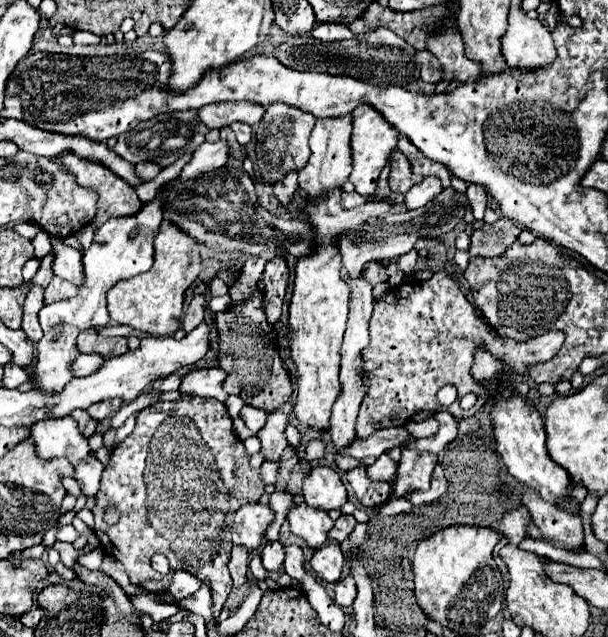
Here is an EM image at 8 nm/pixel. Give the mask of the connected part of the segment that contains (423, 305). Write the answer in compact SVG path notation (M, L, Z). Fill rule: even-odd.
M438 270L430 280L404 282L402 286L392 288L382 302L374 304L374 314L370 318L370 344L362 352L370 388L360 404L356 432L360 438L366 438L378 428L404 426L416 412L442 410L436 392L446 382L458 388L458 398L444 410L450 410L458 418L472 416L470 410L460 408L462 396L474 392L478 394L476 404L484 406L500 388L500 380L478 384L472 378L472 358L474 352L478 352L478 344L502 360L506 370L526 376L532 364L552 360L558 354L558 348L562 348L562 340L566 340L566 334L558 330L550 330L526 342L510 340L494 332L494 328L476 314L476 308L462 294L456 280L444 270Z

